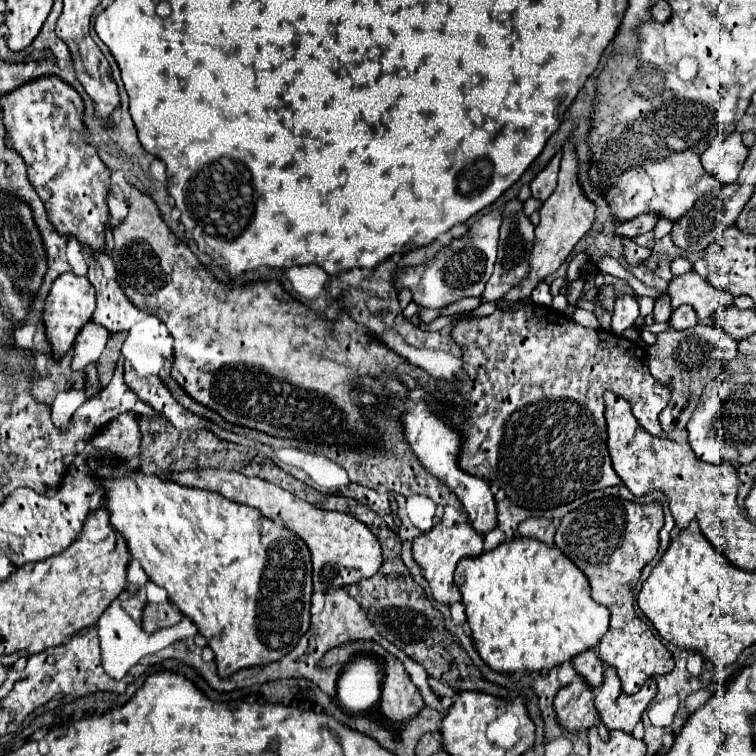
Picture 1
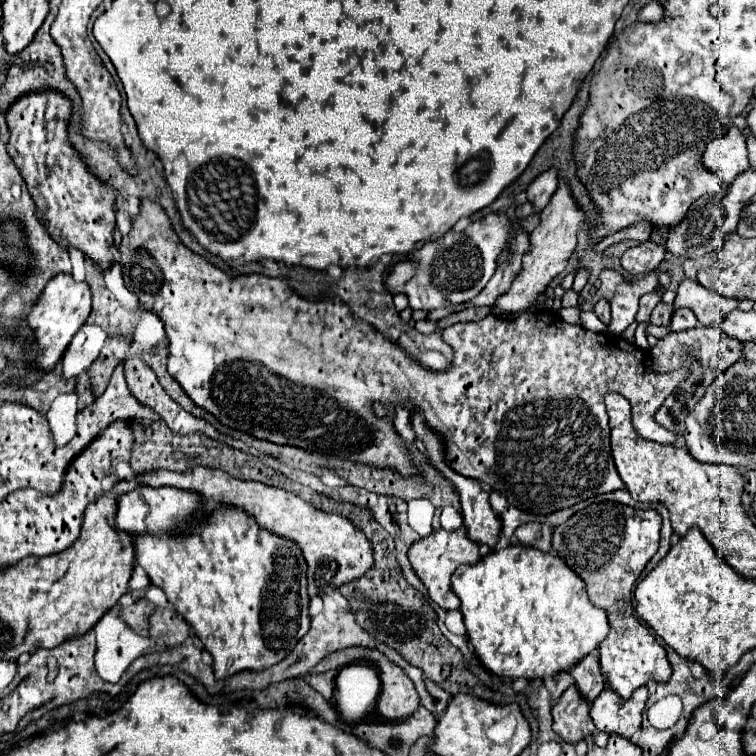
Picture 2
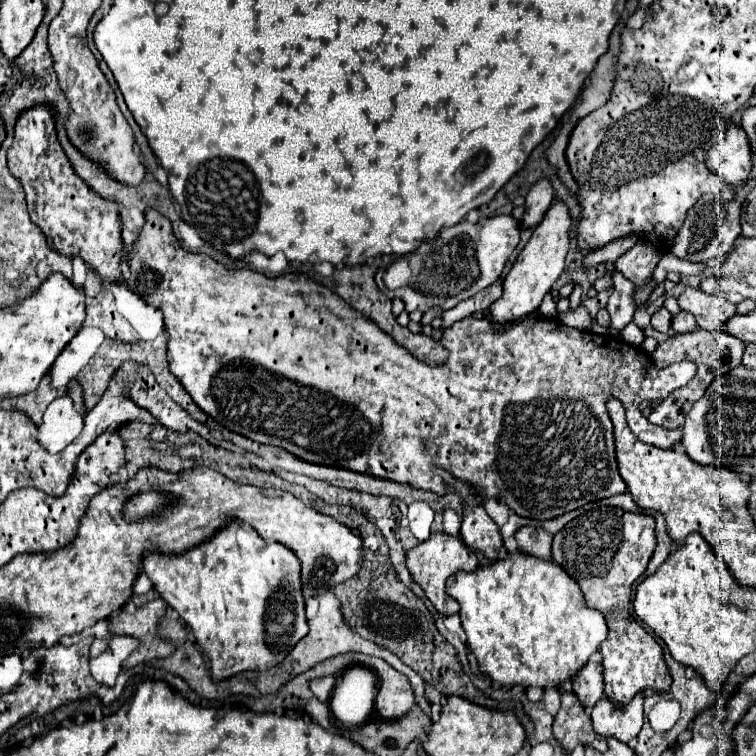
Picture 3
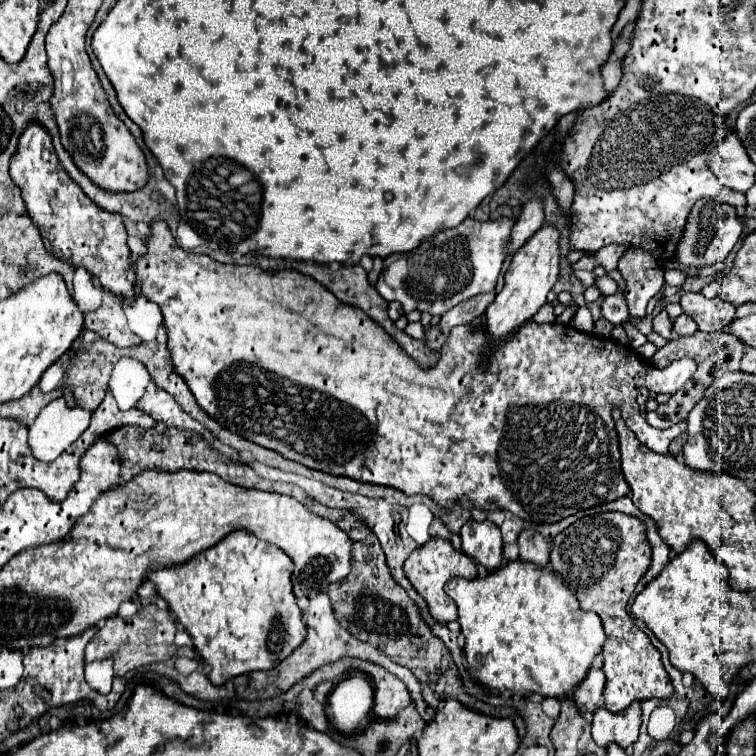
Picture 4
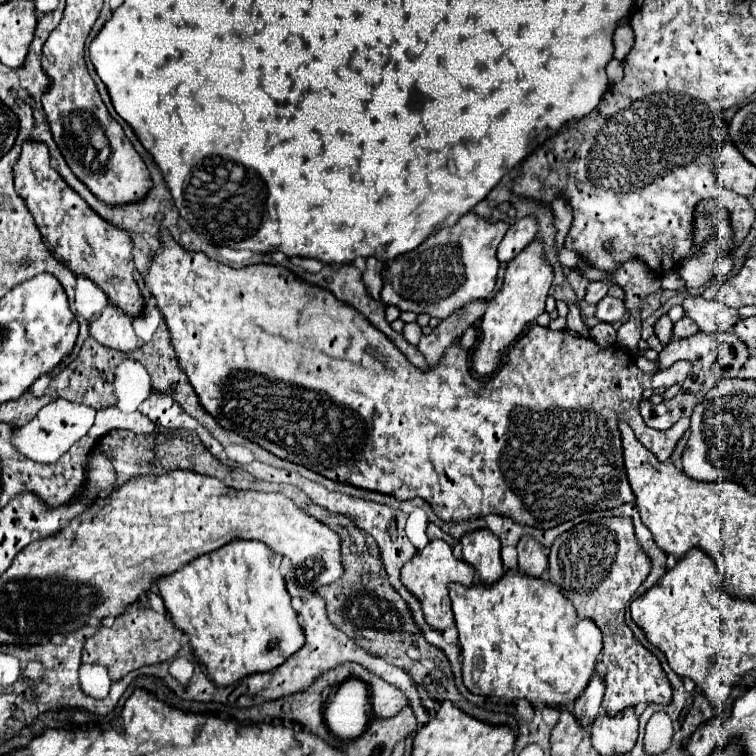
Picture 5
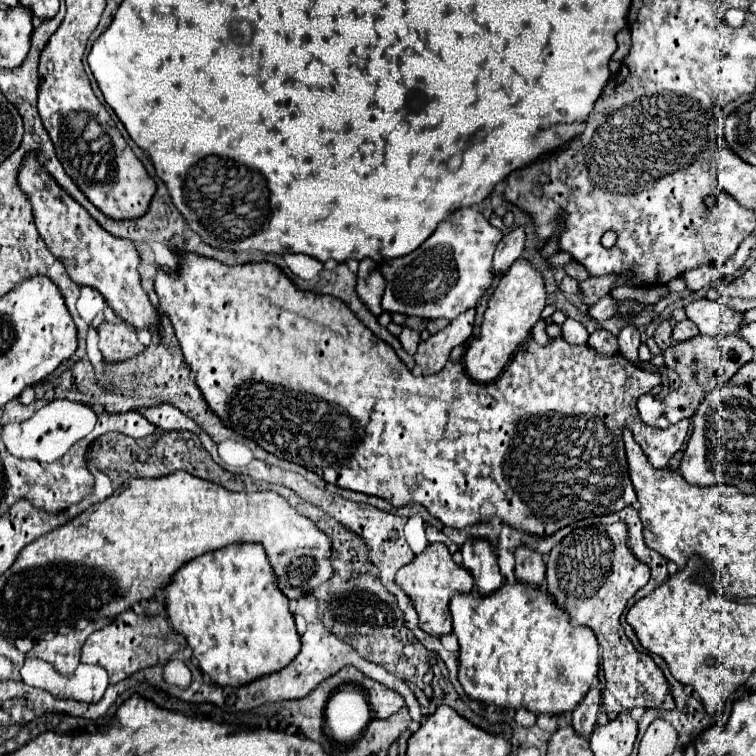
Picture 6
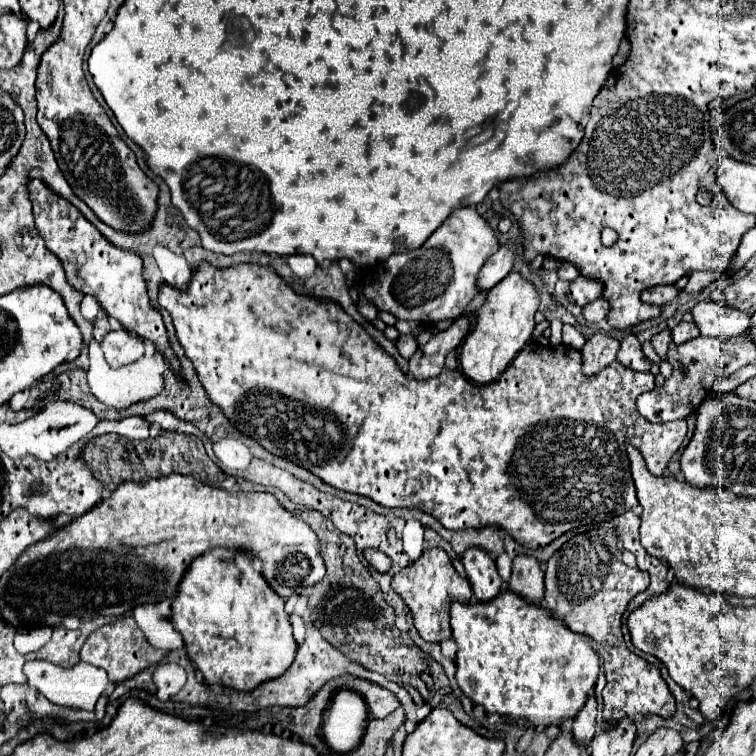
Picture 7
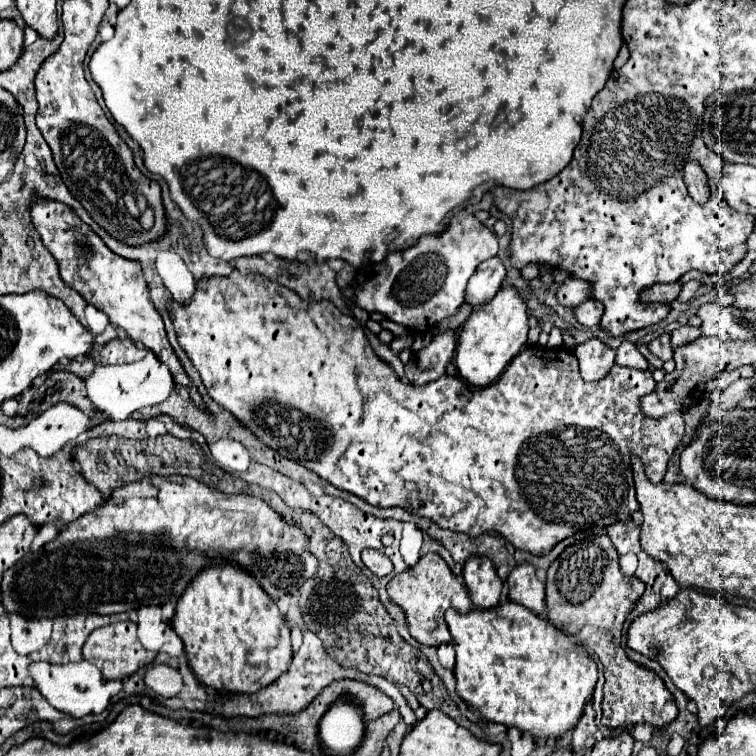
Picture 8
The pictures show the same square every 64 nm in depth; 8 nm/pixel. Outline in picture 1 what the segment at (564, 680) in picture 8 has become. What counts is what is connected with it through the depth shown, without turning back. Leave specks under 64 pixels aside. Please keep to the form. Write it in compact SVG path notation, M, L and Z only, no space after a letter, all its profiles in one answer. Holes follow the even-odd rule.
M516 536L514 540L510 542L502 542L500 546L496 546L494 550L490 552L482 552L480 556L476 558L462 558L458 562L458 568L454 572L454 582L456 586L460 588L462 592L462 604L466 606L466 616L468 616L468 624L470 624L470 632L472 632L472 640L476 644L476 650L480 654L480 658L492 668L492 670L498 670L498 672L518 672L518 670L544 670L544 668L552 668L552 666L558 666L562 664L564 660L570 660L572 656L588 650L588 648L594 648L598 646L600 638L606 634L608 630L608 624L610 624L610 610L604 606L604 604L598 604L592 600L590 596L590 582L588 578L584 576L584 572L572 564L572 560L568 560L568 556L564 552L560 552L560 548L556 546L548 546L548 544L542 544L540 540L536 538L524 538L524 536Z

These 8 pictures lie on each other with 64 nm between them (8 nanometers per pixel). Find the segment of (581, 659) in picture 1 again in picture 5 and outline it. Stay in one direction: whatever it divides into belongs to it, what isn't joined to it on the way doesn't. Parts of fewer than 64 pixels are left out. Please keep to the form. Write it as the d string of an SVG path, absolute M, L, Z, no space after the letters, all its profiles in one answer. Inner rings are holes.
M594 674L588 682L588 688L576 698L574 702L574 716L580 720L582 726L588 726L594 722L600 710L600 702L604 696L604 678L600 674Z

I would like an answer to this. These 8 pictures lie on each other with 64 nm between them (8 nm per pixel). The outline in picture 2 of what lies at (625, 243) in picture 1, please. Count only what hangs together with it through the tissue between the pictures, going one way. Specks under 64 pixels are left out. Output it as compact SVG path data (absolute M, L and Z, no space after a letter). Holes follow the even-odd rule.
M644 242L640 246L632 246L622 254L622 268L630 274L642 274L656 268L656 264L664 258L664 248L654 242Z

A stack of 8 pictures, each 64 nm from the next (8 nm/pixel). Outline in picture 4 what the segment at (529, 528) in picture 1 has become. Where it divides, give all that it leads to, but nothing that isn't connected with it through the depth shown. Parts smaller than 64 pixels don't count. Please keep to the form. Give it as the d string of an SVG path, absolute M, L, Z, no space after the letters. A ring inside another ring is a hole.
M522 530L518 536L520 558L546 566L550 562L550 542L536 530Z

